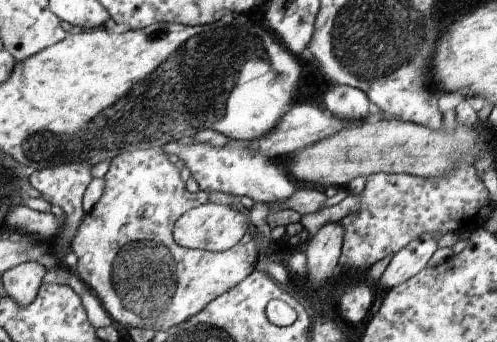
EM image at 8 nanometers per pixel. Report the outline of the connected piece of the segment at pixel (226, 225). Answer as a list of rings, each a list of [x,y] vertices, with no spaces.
[[[208,202],[185,212],[185,215],[177,220],[172,236],[175,238],[176,244],[187,249],[227,251],[236,247],[237,242],[247,234],[247,226],[249,226],[247,214],[241,214],[230,206],[217,206],[217,204]]]

